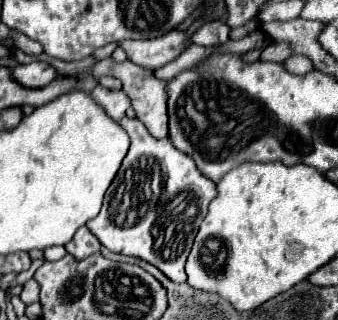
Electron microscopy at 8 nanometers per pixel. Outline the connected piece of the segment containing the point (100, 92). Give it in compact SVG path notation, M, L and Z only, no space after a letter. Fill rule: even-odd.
M96 85L92 91L90 91L90 97L94 99L94 103L98 103L108 117L112 117L114 121L118 121L120 117L124 117L126 109L130 107L128 105L128 97L124 97L124 91L108 91L100 85Z

